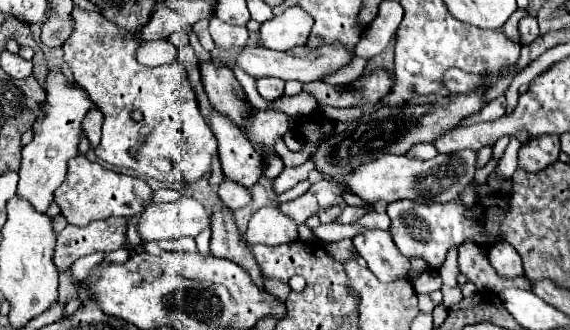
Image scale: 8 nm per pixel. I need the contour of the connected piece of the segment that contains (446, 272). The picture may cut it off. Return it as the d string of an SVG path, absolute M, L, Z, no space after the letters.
M450 249L442 269L440 269L440 277L442 277L442 283L448 285L448 287L458 287L458 275L460 275L460 269L458 269L458 263L456 263L456 257L458 257L458 249Z

